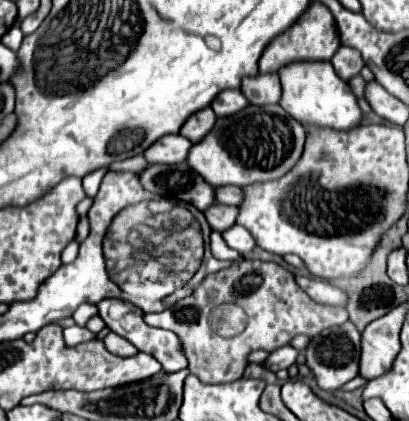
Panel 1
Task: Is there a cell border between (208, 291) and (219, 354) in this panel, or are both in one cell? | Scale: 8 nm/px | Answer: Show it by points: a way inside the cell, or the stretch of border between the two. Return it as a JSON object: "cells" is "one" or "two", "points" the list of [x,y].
{"cells":"one","points":[[203,337]]}

